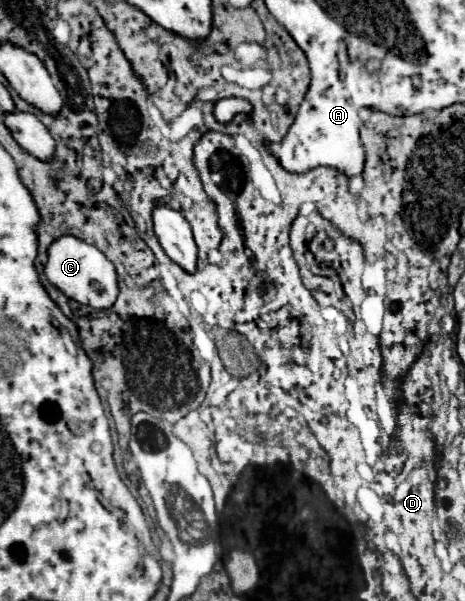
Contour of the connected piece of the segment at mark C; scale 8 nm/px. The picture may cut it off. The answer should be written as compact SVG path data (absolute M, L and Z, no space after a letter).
M60 236L50 244L44 274L48 282L68 298L92 308L110 308L118 296L118 280L112 262L96 246L74 236Z

